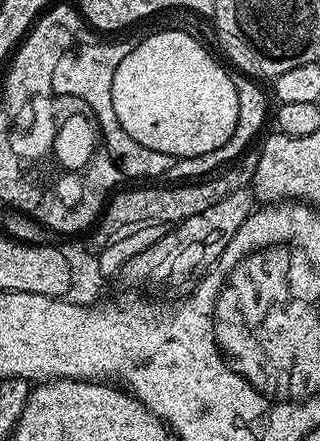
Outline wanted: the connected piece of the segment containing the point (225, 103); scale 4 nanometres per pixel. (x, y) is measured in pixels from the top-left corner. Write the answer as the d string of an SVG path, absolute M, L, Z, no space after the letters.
M155 35L155 39L150 39L148 43L143 43L143 47L132 46L127 55L117 65L117 73L113 77L113 110L117 113L117 121L121 121L121 129L133 137L145 149L155 149L157 153L165 153L172 159L182 155L199 155L199 151L211 151L211 147L219 147L227 135L231 135L231 127L235 127L235 91L231 91L231 83L227 83L226 66L218 63L213 56L205 49L202 42L191 43L187 35Z

